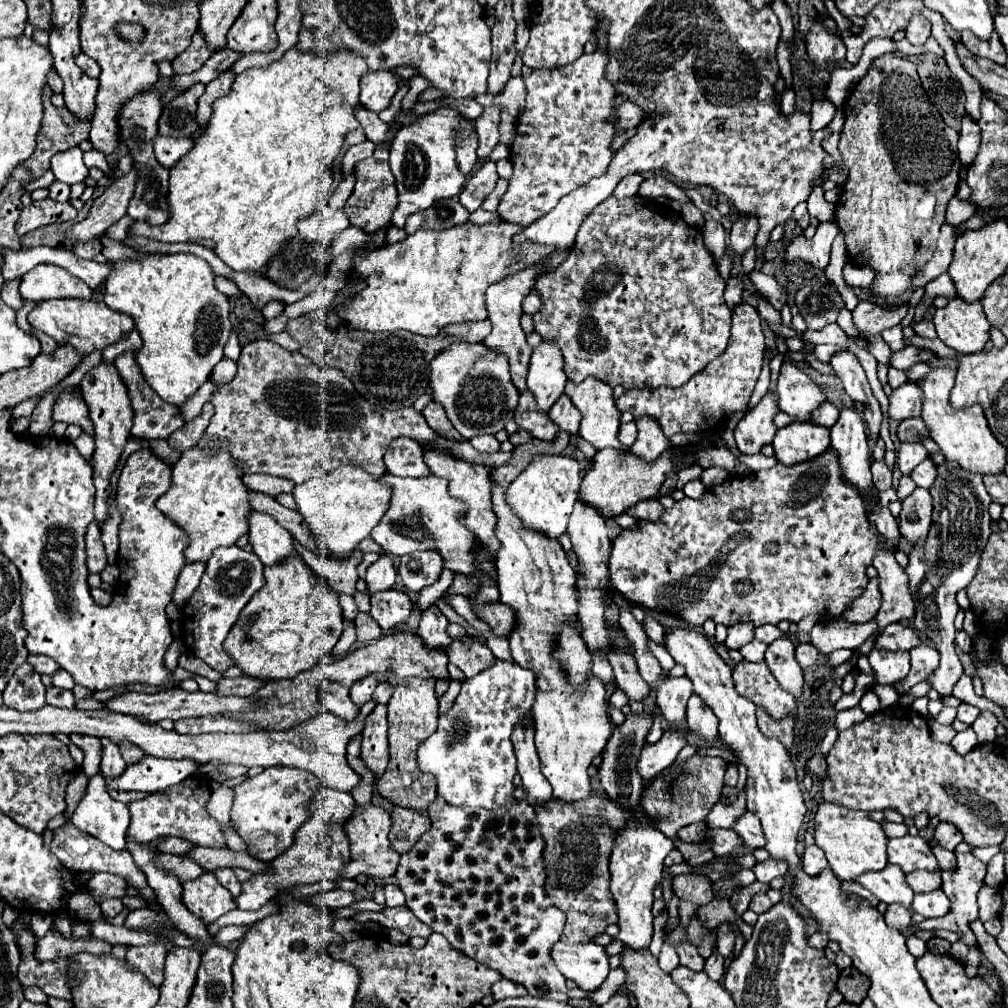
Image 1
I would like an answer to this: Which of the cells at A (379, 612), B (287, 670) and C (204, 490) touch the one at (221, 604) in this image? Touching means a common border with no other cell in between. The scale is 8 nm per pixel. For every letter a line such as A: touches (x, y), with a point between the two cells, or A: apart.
A: apart
B: touches (238, 617)
C: touches (219, 547)

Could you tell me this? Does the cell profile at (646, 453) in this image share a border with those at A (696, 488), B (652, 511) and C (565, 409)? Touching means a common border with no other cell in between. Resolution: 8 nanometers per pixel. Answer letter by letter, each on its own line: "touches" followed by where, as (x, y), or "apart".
A: apart
B: apart
C: apart

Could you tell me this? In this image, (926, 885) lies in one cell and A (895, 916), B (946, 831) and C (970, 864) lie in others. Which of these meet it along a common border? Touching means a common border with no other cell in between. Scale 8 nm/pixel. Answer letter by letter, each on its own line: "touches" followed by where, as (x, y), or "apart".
A: apart
B: apart
C: touches (941, 879)

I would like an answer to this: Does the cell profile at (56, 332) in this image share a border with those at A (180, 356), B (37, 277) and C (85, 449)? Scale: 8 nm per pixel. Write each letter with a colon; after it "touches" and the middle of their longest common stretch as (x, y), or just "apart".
A: touches (121, 313)
B: touches (64, 298)
C: apart

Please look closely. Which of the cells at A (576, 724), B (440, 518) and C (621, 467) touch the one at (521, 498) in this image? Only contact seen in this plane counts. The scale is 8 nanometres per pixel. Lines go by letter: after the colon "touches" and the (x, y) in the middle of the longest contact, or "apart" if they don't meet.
A: touches (521, 521)
B: apart
C: touches (579, 488)

